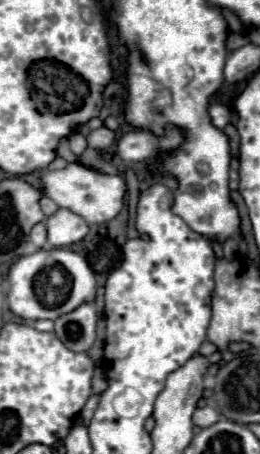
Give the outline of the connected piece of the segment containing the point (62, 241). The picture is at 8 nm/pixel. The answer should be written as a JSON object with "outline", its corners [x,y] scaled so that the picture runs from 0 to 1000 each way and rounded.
{"outline":[[[223,458],[200,476],[169,485],[185,507],[185,533],[208,546],[246,546],[308,533],[338,515],[338,493],[262,458]]]}

